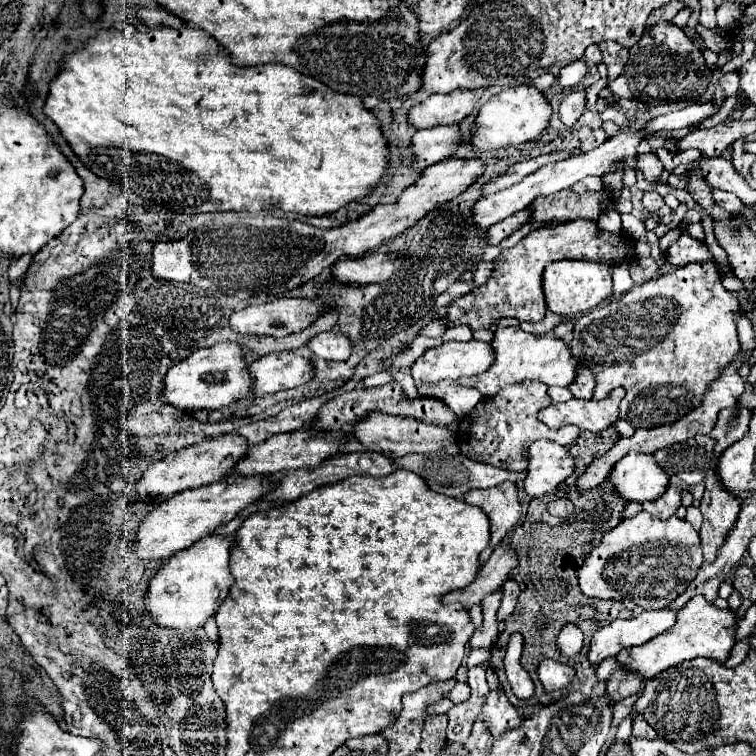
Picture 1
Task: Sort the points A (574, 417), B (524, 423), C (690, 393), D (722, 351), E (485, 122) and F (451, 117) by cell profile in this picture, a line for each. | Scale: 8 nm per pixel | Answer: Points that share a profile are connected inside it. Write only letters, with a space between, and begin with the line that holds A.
A
B
C D
E
F

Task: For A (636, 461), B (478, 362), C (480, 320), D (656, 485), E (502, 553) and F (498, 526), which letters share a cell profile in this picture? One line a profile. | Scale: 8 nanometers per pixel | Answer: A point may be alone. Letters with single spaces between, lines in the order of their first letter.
A D
B
C
E
F

